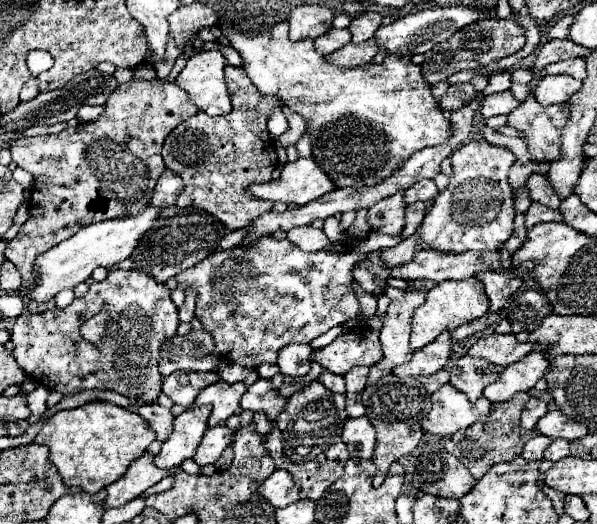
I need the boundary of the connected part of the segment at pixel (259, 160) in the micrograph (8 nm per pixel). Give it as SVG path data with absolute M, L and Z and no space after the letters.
M226 66L224 72L227 88L232 89L232 112L228 116L198 112L188 118L166 136L162 158L166 168L184 180L184 190L180 192L176 206L194 206L216 216L228 230L238 230L272 210L272 202L250 196L248 188L252 184L270 182L272 172L278 166L274 154L276 144L266 130L266 122L282 104L276 96L262 94L248 80L242 67Z

